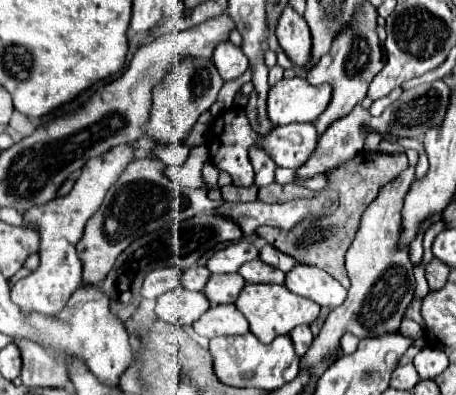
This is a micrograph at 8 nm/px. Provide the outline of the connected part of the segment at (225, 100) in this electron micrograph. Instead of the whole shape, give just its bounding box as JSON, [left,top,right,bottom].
[210,71,251,116]

